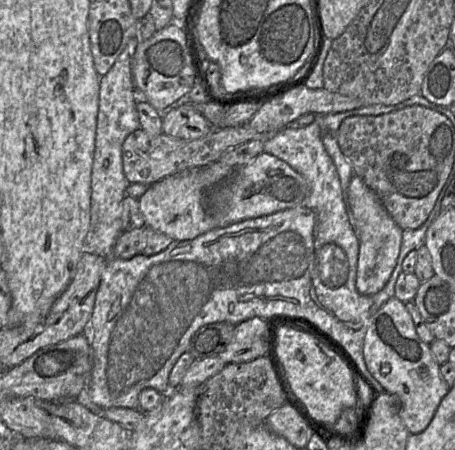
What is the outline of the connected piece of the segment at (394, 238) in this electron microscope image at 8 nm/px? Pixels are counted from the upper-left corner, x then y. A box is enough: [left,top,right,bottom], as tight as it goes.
[348,175,403,295]

